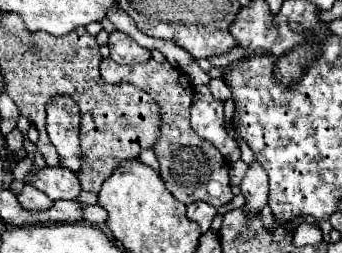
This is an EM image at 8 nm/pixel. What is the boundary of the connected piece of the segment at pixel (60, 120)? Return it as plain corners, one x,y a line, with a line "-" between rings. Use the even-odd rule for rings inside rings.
53,96
47,104
47,134
51,144
57,148
61,166
79,172
81,168
81,151
79,128
81,114
79,106
71,100
71,96

